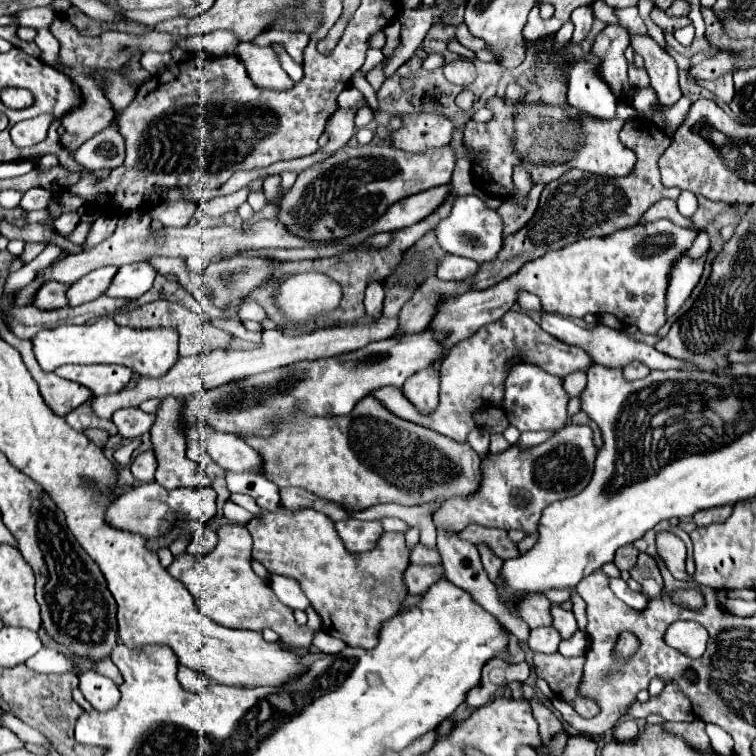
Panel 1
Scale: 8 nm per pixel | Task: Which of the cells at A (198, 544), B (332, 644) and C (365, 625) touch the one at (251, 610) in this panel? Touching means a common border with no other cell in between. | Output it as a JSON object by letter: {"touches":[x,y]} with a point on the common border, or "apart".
{"A":{"touches":[206,553]},"B":{"touches":[312,639]},"C":{"touches":[252,541]}}

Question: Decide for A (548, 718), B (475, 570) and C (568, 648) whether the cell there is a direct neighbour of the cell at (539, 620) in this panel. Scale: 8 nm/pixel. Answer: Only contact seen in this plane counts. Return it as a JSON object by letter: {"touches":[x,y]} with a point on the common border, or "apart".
{"A":"apart","B":{"touches":[522,619]},"C":"apart"}

